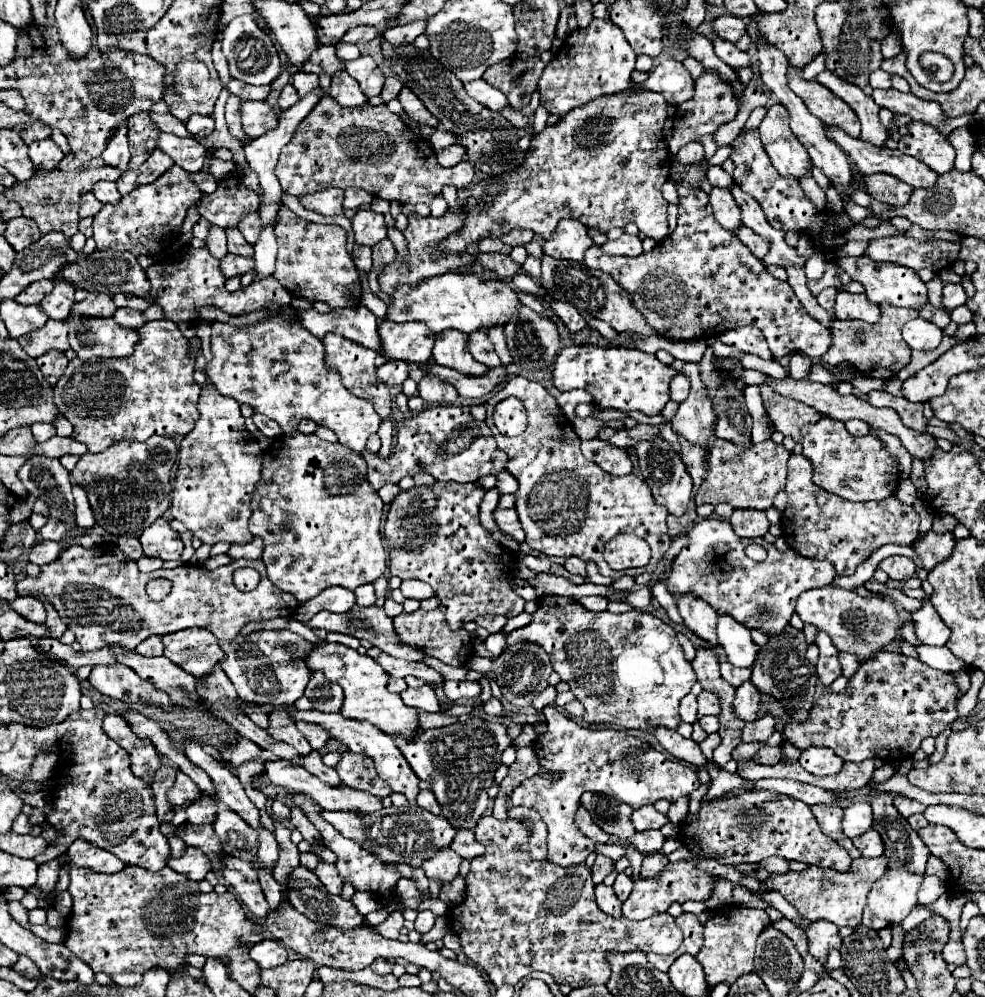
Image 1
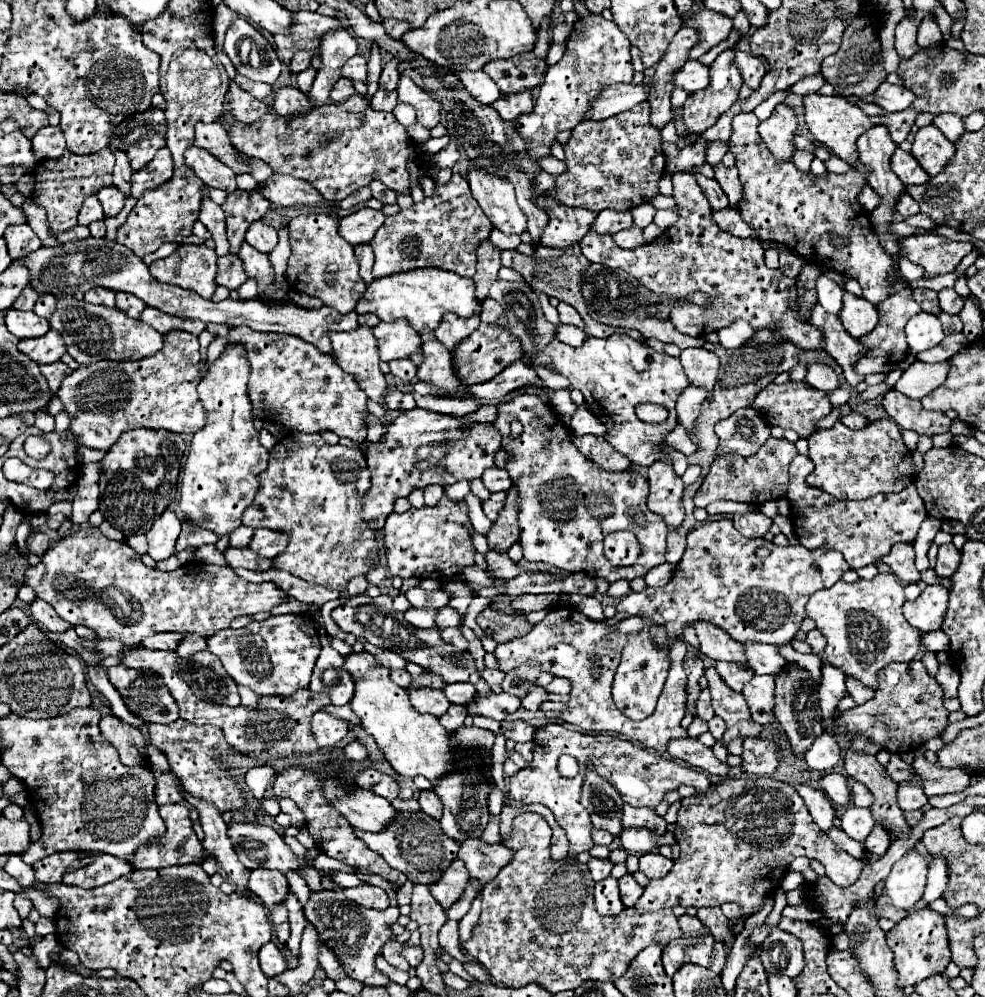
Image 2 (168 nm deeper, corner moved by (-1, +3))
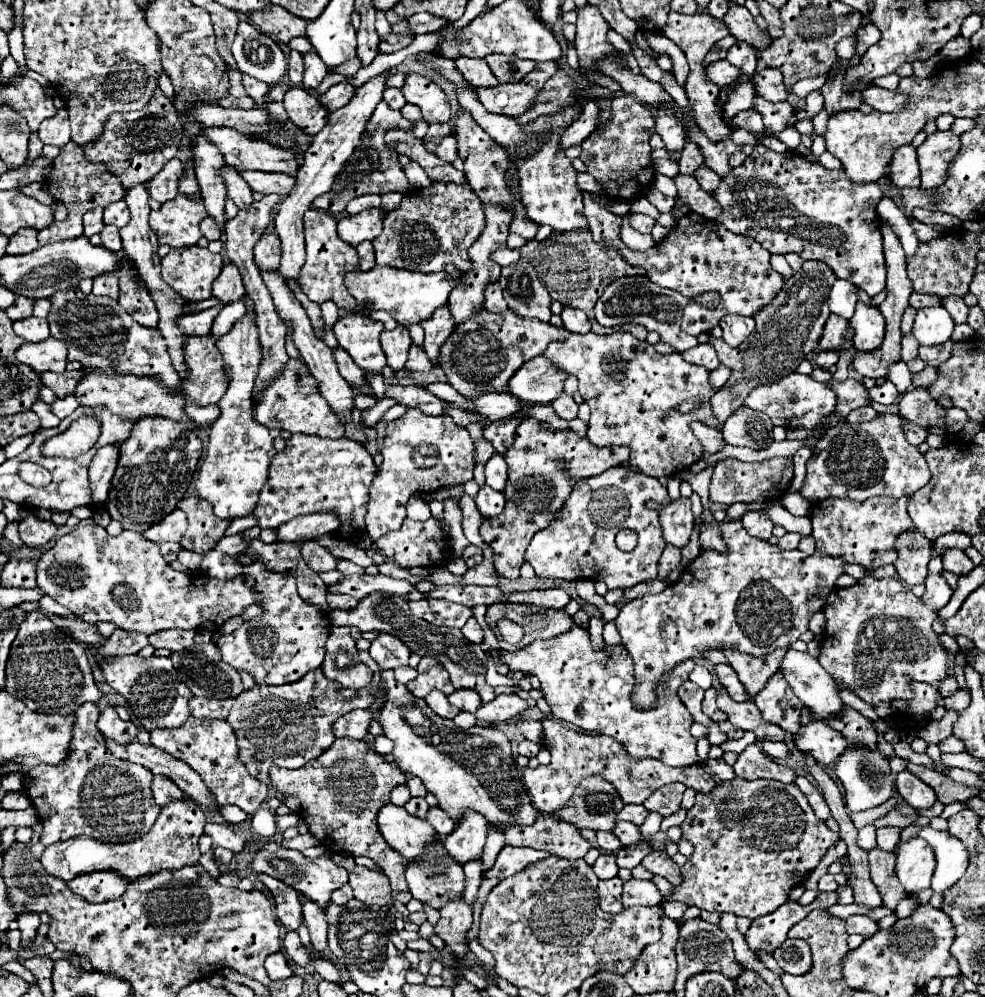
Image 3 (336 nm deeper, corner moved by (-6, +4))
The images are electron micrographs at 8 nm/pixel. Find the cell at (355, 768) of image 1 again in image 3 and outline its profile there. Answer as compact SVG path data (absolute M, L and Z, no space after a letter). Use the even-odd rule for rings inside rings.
M405 783L391 789L391 803L393 805L405 805L409 799L411 799L411 795L409 795L409 789Z

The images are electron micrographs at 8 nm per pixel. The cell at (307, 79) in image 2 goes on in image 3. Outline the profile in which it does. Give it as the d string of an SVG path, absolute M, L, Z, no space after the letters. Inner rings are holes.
M307 53L303 55L305 61L305 77L303 77L303 85L307 89L317 89L323 81L323 77L327 75L327 67L321 63L317 53Z

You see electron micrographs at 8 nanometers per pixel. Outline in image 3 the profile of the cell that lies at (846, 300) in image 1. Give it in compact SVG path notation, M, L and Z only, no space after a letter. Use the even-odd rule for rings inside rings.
M857 303L855 315L849 319L849 325L853 327L853 343L859 351L873 351L883 341L885 331L885 319L881 311L873 305Z

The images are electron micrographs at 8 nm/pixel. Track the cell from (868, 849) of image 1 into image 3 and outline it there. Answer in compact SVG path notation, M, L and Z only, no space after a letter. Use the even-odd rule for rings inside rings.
M881 827L877 829L877 847L883 851L895 851L899 843L899 827Z

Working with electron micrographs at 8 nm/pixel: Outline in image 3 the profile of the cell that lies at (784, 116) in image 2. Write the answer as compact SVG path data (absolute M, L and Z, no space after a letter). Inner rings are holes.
M755 97L753 109L761 113L765 129L769 129L773 135L781 133L787 127L789 117L793 115L793 107L787 101L771 103L771 101L765 101L763 97Z

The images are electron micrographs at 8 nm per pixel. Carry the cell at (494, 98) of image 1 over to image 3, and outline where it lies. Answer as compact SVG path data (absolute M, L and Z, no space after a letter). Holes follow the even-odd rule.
M457 59L455 67L459 67L465 79L477 89L489 89L499 85L499 81L495 79L495 75L491 73L491 69L483 59Z

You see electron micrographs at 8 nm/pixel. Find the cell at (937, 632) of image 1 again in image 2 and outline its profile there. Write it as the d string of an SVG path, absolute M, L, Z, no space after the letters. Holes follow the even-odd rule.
M932 584L926 586L914 602L904 604L904 618L918 630L932 632L940 630L946 608L948 608L948 588L944 588L942 584Z

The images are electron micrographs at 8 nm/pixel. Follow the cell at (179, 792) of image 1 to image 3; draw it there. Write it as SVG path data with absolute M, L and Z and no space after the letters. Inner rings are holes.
M155 775L151 789L153 789L155 803L157 803L159 807L163 807L163 805L167 805L167 803L183 797L183 791L181 791L171 779L167 779L165 775Z

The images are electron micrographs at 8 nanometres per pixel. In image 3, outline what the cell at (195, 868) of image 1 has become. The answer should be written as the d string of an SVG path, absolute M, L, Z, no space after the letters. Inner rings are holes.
M177 799L165 805L151 831L141 839L135 839L133 843L113 845L91 837L75 837L47 847L43 851L41 865L47 875L59 877L63 881L71 881L77 875L91 871L105 871L105 869L119 871L123 877L133 881L141 875L155 873L161 869L181 869L185 865L197 865L197 859L201 855L197 847L197 839L201 837L203 827L205 827L205 815L201 807L191 803L191 799Z

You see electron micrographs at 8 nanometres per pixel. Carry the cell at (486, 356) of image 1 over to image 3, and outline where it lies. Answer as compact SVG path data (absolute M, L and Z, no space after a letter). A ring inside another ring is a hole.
M483 309L481 315L475 315L475 319L463 323L463 327L455 327L447 343L441 347L439 365L445 371L449 383L463 397L475 397L491 391L501 393L507 389L507 379L511 379L511 375L527 359L541 355L551 341L563 341L569 335L571 331L565 327L555 327L535 319L523 319L511 313L511 309L503 313L489 313Z

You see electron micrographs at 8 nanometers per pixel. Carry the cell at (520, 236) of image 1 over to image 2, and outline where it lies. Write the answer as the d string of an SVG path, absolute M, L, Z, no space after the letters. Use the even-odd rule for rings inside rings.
M470 168L468 184L472 196L490 218L494 228L506 234L522 234L526 230L526 216L520 210L514 196L514 186L510 186L508 180L502 180L486 170Z

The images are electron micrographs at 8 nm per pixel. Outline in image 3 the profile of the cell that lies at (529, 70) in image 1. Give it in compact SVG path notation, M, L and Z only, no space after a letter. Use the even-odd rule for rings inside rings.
M491 53L485 57L485 61L491 67L493 75L499 79L499 83L519 83L521 79L525 79L527 73L535 69L535 61L509 57L501 53Z

